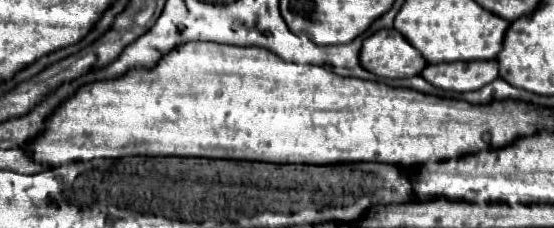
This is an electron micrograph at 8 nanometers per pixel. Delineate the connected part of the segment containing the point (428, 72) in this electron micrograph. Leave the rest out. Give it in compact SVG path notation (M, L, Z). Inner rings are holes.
M455 61L455 65L427 65L421 77L433 87L453 93L477 91L497 79L497 61Z

